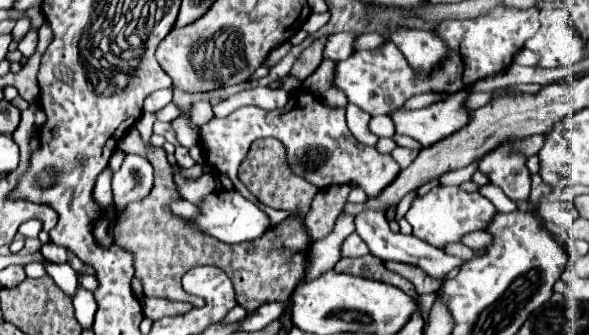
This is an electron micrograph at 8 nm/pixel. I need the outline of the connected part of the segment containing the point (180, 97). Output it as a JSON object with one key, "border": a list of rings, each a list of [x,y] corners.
{"border":[[[174,89],[173,90],[173,97],[172,102],[176,103],[176,105],[185,113],[190,113],[190,104],[194,103],[195,98],[198,98],[198,100],[202,99],[204,93],[185,93],[184,91],[181,91],[180,89]]]}

